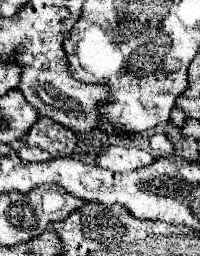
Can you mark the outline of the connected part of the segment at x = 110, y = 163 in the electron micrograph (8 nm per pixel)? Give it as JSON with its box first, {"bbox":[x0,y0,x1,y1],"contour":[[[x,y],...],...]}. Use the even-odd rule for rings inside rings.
{"bbox":[97,146,155,172],"contour":[[[105,146],[101,148],[101,156],[97,158],[97,164],[101,168],[107,168],[111,172],[131,172],[137,168],[143,168],[147,164],[151,164],[155,158],[149,156],[145,150],[141,148],[133,148],[133,146]]]}

